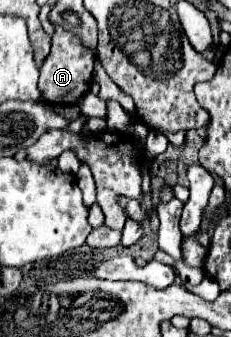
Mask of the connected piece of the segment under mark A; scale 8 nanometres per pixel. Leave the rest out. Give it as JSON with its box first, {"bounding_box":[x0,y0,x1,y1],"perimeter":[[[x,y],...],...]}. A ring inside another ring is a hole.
{"bounding_box":[38,25,94,105],"perimeter":[[[54,25],[52,35],[52,51],[46,57],[46,61],[40,67],[40,83],[38,89],[42,93],[42,99],[52,105],[76,105],[82,95],[88,93],[92,83],[92,71],[94,71],[94,53],[82,45],[80,37],[66,31],[62,25]]]}

